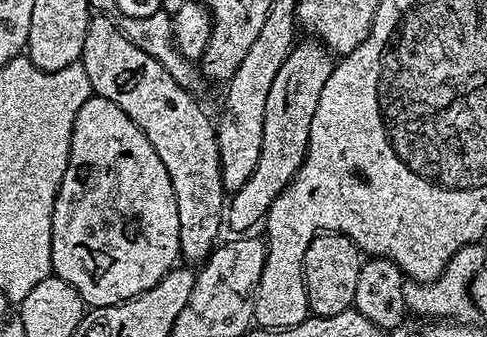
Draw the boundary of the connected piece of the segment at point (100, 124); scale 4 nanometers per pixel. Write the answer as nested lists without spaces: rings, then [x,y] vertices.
[[[92,94],[78,109],[70,137],[70,153],[52,214],[52,269],[62,281],[74,285],[89,308],[109,307],[146,293],[170,269],[170,184],[162,157],[146,141],[146,133],[106,97]]]

